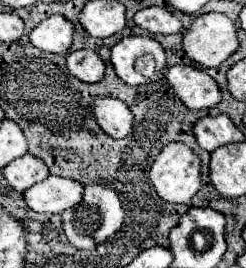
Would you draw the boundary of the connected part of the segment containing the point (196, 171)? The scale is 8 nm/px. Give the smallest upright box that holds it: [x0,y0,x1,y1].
[151,143,201,203]

